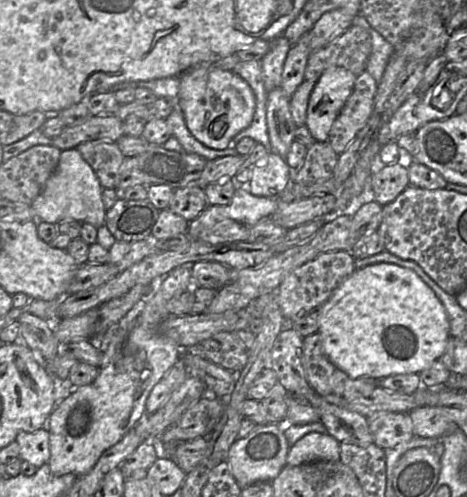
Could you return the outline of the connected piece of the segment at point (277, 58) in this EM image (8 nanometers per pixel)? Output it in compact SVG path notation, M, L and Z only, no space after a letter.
M279 36L271 41L269 52L260 59L267 94L275 88L281 88L284 62L291 46L285 36Z

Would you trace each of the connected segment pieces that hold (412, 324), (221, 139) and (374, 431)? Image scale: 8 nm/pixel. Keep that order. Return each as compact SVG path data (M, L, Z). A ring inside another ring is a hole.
M375 263L360 269L356 269L352 275L346 278L332 293L330 298L318 309L318 333L321 336L322 349L326 357L340 370L352 379L374 378L379 381L383 378L399 374L420 374L429 369L432 364L440 360L444 354L450 337L450 322L446 310L433 290L411 269L400 267L390 263Z
M198 66L184 71L179 79L179 104L186 125L193 136L205 146L224 150L235 136L252 122L256 99L252 88L237 73L214 66Z
M375 413L367 420L373 441L381 449L394 448L415 437L408 413Z

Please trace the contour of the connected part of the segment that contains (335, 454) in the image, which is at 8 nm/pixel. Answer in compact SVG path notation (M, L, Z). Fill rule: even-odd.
M307 433L289 448L286 464L297 466L318 460L340 460L339 442L328 433Z

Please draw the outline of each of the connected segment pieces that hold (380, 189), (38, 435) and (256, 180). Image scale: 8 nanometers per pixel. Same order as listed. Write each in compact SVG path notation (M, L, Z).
M401 164L382 167L371 177L374 200L384 206L394 201L409 186L408 168Z
M47 427L34 432L20 432L15 441L20 446L19 458L40 468L50 459L50 434Z
M269 152L261 164L251 168L247 190L255 196L280 196L289 187L292 172L285 158Z

